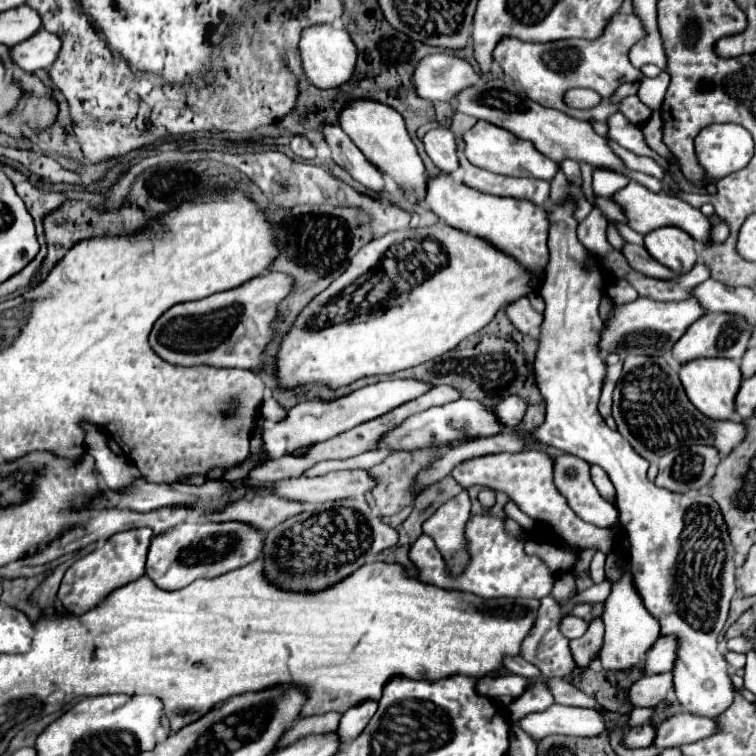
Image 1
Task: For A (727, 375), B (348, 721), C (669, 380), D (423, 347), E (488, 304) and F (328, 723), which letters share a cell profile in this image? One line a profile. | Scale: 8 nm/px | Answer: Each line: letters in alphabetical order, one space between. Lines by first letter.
A
B
C
D E
F

